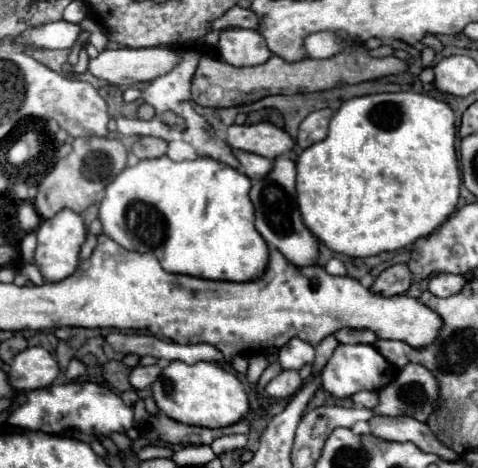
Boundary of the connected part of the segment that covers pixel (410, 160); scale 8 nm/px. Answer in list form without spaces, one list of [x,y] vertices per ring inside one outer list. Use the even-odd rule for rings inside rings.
[[[376,93],[348,99],[330,119],[328,137],[304,149],[296,161],[296,195],[304,225],[328,249],[348,257],[396,251],[430,235],[456,210],[460,171],[456,155],[456,117],[440,99],[414,93]]]

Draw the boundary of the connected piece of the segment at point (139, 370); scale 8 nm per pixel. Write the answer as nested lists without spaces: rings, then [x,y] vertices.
[[[148,365],[148,367],[134,367],[130,373],[130,385],[134,389],[148,389],[158,375],[162,373],[162,369],[158,365]]]

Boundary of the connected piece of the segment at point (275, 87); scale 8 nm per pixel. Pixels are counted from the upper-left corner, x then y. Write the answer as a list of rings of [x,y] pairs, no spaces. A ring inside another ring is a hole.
[[[348,47],[346,51],[330,59],[304,59],[296,63],[286,63],[280,57],[270,57],[268,63],[256,67],[232,67],[220,59],[200,57],[196,75],[192,77],[192,101],[202,107],[240,107],[256,103],[270,95],[296,95],[310,91],[326,91],[336,83],[362,83],[386,75],[396,75],[406,71],[406,61],[396,57],[374,59],[364,47]],[[360,63],[360,79],[358,79]]]

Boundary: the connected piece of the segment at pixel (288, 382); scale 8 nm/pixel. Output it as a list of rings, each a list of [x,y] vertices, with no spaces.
[[[282,371],[266,385],[266,393],[270,397],[292,397],[302,385],[302,377],[298,371]]]

